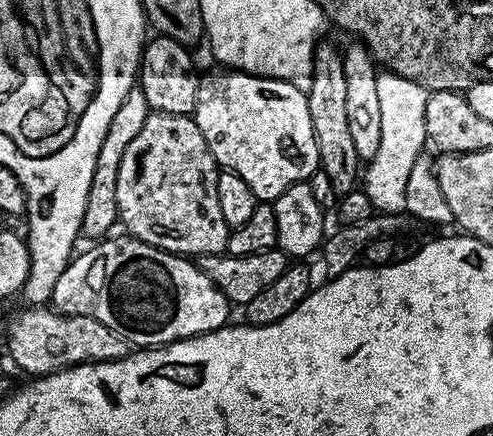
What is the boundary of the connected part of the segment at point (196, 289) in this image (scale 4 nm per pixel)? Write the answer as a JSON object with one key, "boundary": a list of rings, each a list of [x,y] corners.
{"boundary":[[[132,236],[125,238],[106,237],[98,241],[90,250],[85,250],[70,261],[68,268],[55,283],[51,299],[52,309],[58,314],[86,314],[111,328],[129,341],[134,347],[168,346],[181,338],[194,338],[196,334],[206,334],[217,330],[230,321],[231,303],[202,272],[196,261],[180,254],[168,254],[158,246],[147,244]]]}

